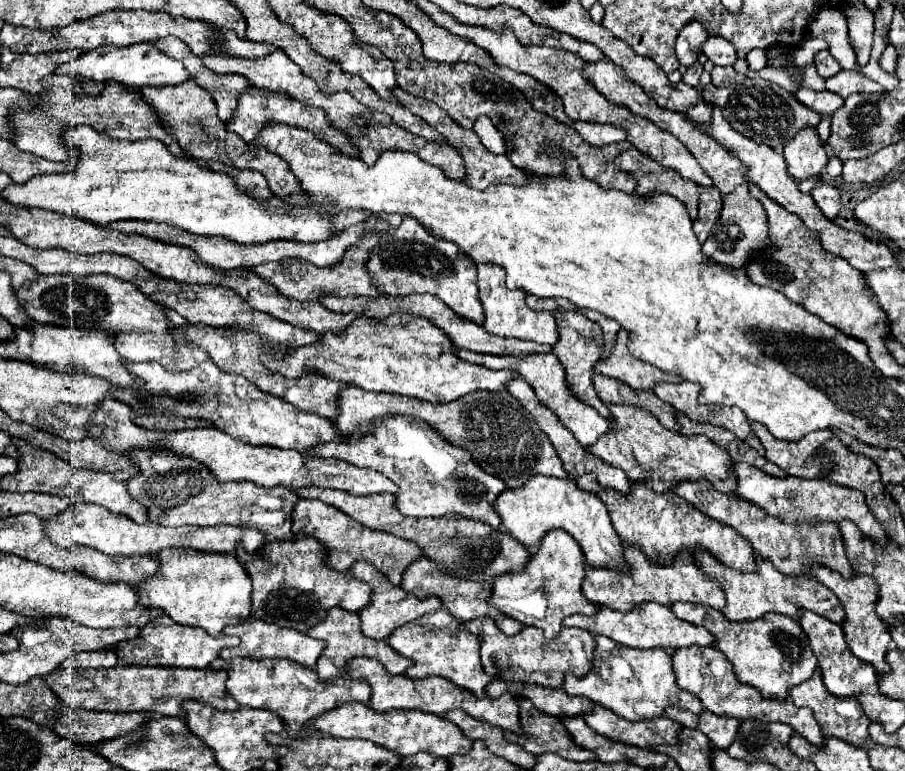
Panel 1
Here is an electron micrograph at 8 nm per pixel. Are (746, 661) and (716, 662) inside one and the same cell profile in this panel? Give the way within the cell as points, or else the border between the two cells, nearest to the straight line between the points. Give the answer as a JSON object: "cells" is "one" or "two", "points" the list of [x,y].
{"cells":"two","points":[[715,647],[732,663],[737,679],[740,682],[757,688],[762,693],[762,696],[765,696],[767,699],[777,700],[779,703],[790,700]]}

